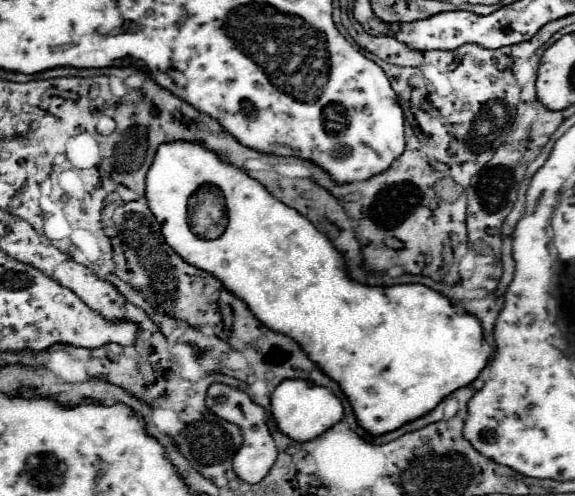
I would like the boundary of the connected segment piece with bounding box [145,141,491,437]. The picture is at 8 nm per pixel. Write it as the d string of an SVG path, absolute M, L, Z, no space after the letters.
M177 141L177 143L163 143L157 149L157 155L153 159L153 165L149 167L147 173L147 189L145 189L145 197L149 203L151 213L155 215L155 219L161 225L161 233L165 237L165 243L189 265L199 267L201 271L213 275L225 289L229 289L233 295L237 295L249 309L251 313L271 331L283 333L287 337L291 337L295 343L301 345L301 349L307 353L307 357L311 361L315 361L323 373L327 373L345 393L345 397L349 399L355 419L357 423L373 437L395 431L399 427L403 427L405 423L411 423L423 415L427 415L429 411L433 411L447 395L451 395L453 391L471 385L479 373L483 371L483 367L487 365L487 359L491 355L489 345L483 341L483 329L481 323L477 321L477 317L469 315L469 313L457 313L455 307L449 303L447 297L443 297L441 293L435 293L433 289L425 287L425 285L393 285L393 287L367 287L367 285L359 285L355 281L351 281L345 273L343 261L341 261L341 253L329 243L329 239L325 239L325 235L321 235L313 223L309 223L305 217L301 217L297 211L293 211L291 207L285 207L281 201L273 199L265 187L261 187L261 183L257 183L255 179L251 179L249 175L245 175L245 171L223 163L213 151L205 149L201 143L185 143L185 141Z

